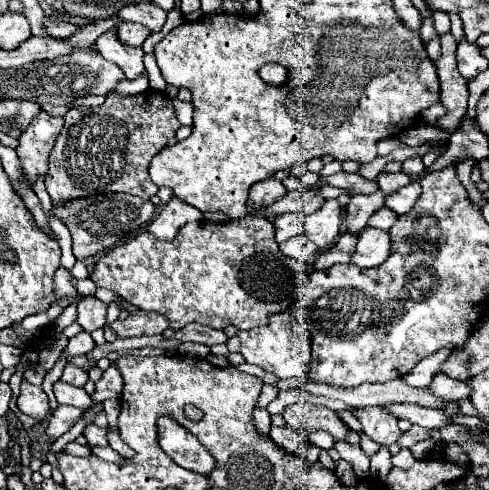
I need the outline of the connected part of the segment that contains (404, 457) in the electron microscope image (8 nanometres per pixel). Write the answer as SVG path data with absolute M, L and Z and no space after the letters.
M402 448L396 456L392 456L392 464L394 464L396 468L402 468L402 470L412 468L412 462L414 462L414 456L412 456L410 450L406 450L406 448Z

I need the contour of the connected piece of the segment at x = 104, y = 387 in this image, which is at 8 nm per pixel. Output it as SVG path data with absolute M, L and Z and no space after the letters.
M110 366L110 368L102 374L102 378L96 382L96 390L94 390L94 394L92 394L92 408L94 408L96 404L108 400L108 398L120 398L120 396L122 396L122 384L124 384L124 380L122 380L118 368Z

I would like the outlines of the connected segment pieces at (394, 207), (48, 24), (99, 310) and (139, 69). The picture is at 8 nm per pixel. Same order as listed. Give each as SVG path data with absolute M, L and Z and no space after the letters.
M410 182L408 186L400 188L400 190L394 192L392 196L388 196L388 198L386 198L386 206L388 206L392 212L396 212L398 216L402 216L402 214L406 214L410 208L414 208L420 192L422 192L420 184L418 184L418 182Z
M44 18L42 26L46 30L46 36L52 36L52 38L68 38L78 30L74 24L68 24L64 20L50 20L50 18Z
M86 296L78 304L78 324L86 332L104 328L104 324L106 324L106 304L96 300L94 296Z
M108 30L104 32L98 40L96 40L96 50L110 62L118 64L122 68L122 72L134 80L144 72L144 64L142 64L142 48L132 48L126 46L118 40L116 30Z

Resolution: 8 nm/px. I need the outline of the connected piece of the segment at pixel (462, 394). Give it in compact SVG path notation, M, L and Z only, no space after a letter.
M440 374L434 378L434 382L430 384L430 390L446 400L460 400L460 398L470 398L472 394L472 388L464 382L458 382L458 380L450 380L448 376L440 378Z

